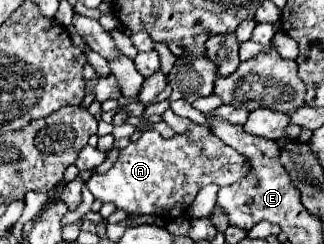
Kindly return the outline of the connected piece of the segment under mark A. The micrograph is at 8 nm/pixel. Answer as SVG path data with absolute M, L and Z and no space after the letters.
M192 123L186 133L162 139L156 131L144 131L142 137L120 151L118 161L106 173L92 175L88 189L102 203L114 203L128 215L158 215L176 219L192 205L200 187L216 183L232 185L248 175L246 157L224 145L206 125Z

